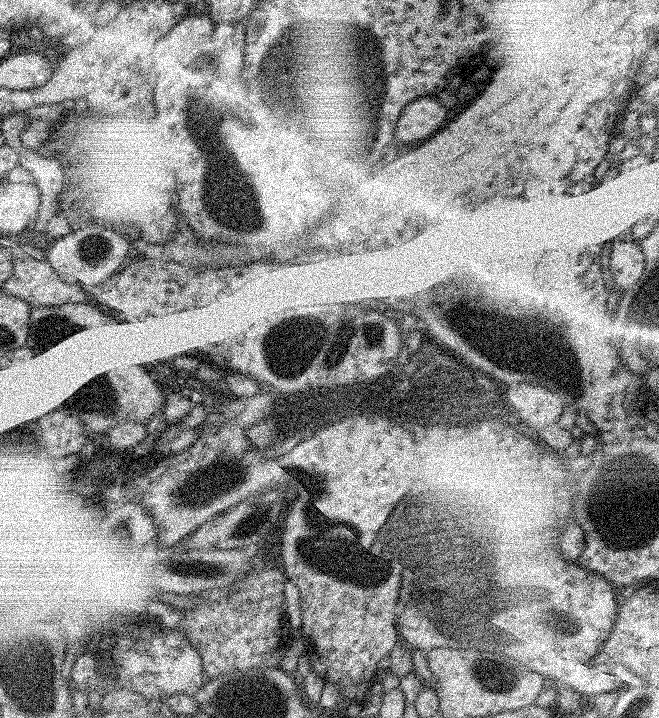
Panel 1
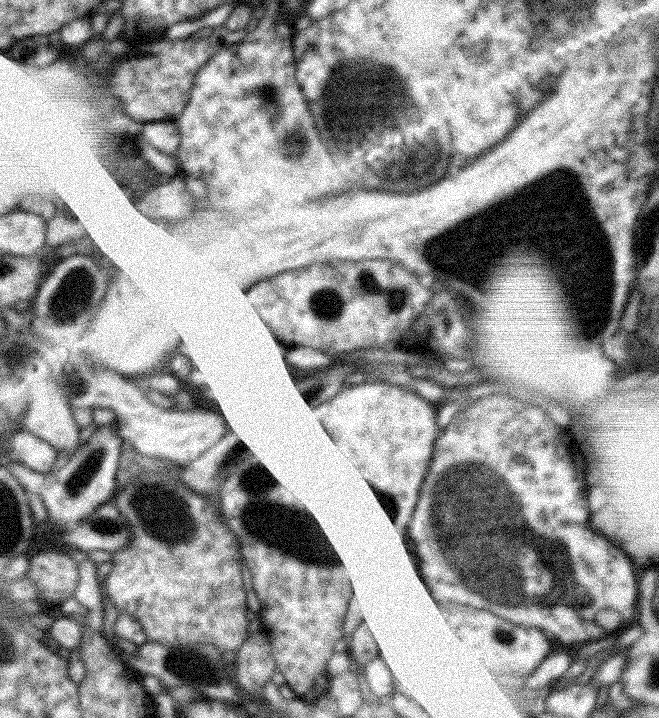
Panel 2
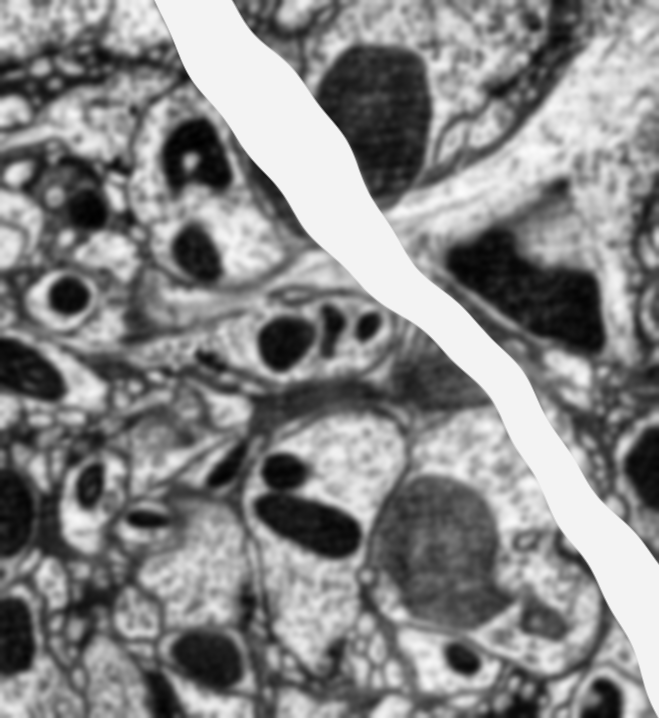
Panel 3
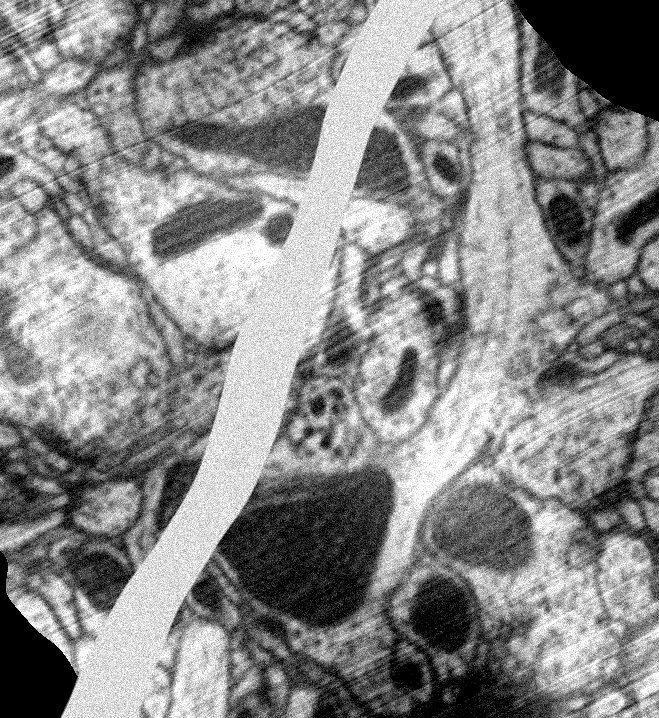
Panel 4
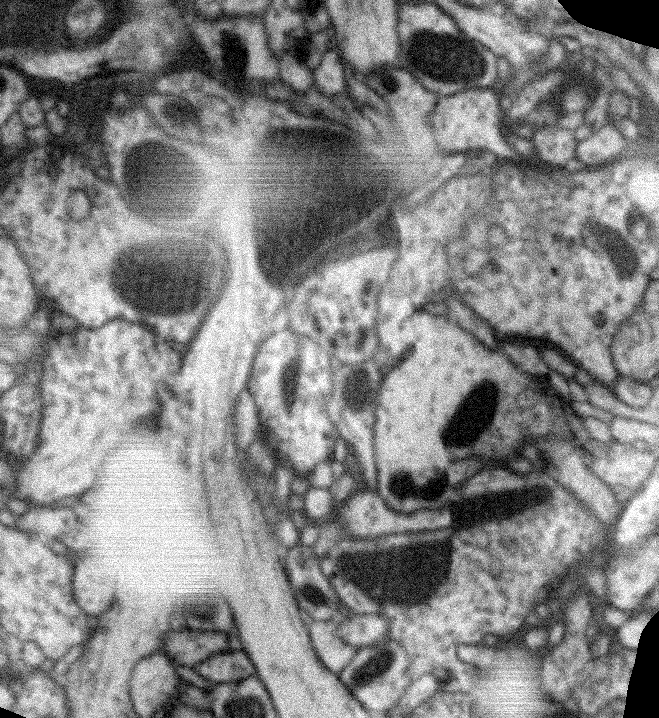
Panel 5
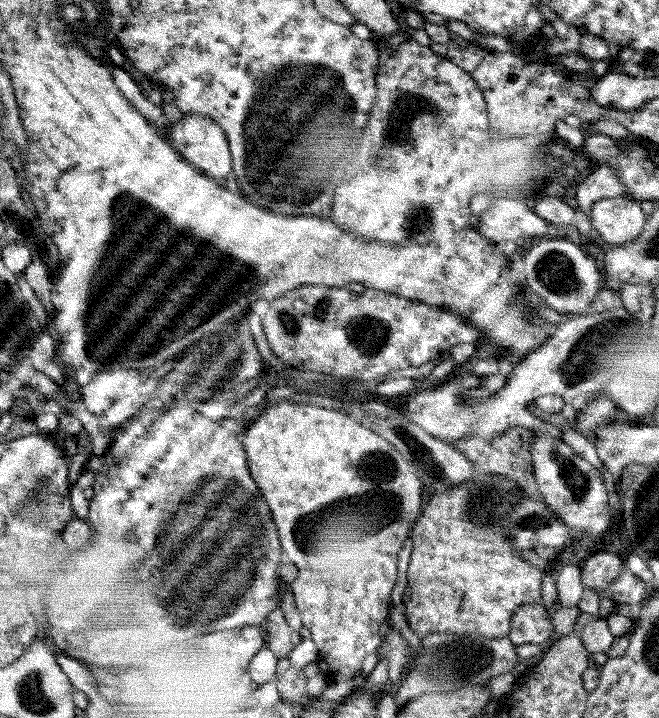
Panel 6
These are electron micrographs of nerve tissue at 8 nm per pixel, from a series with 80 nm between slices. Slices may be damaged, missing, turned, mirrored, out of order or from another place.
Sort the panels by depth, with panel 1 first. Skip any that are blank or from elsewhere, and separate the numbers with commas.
1, 3, 6, 2, 4, 5

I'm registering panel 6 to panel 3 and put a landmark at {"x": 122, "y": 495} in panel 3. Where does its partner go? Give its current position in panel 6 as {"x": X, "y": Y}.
{"x": 543, "y": 500}

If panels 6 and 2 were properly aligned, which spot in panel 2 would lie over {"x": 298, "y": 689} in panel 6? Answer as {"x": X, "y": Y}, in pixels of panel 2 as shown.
{"x": 345, "y": 702}

